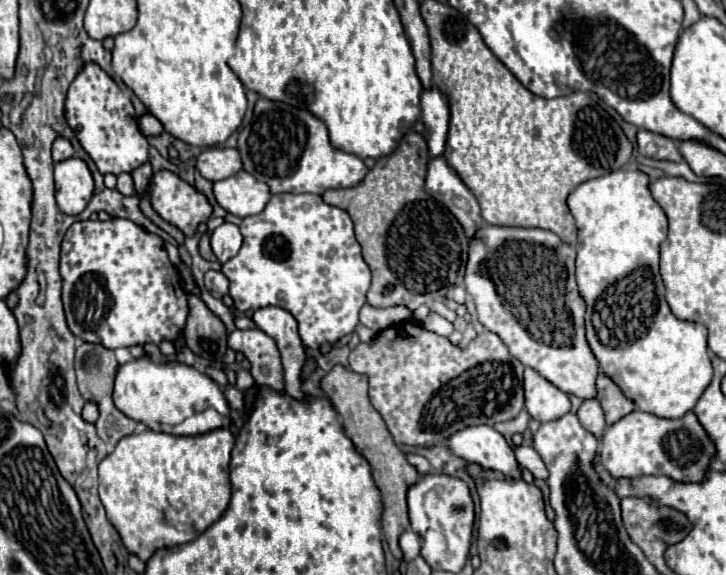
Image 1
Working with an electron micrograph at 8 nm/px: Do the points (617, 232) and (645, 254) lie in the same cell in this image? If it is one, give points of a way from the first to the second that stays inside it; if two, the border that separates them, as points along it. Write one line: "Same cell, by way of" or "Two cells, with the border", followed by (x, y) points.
Same cell, by way of (631, 244)

